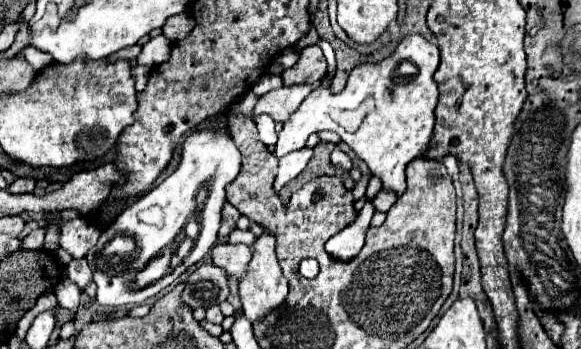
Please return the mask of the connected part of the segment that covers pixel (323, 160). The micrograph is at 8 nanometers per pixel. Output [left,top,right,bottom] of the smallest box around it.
[280,142,354,204]

